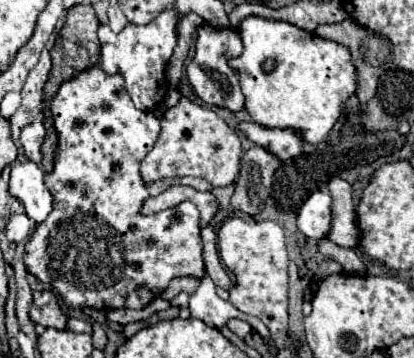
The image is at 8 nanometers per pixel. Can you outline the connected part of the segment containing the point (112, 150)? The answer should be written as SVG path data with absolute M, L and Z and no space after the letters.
M99 65L79 73L59 87L51 103L59 145L55 167L47 175L55 181L55 201L49 217L37 225L31 241L25 245L25 265L41 283L49 283L69 307L95 309L141 309L155 299L173 277L189 275L201 279L205 275L203 247L199 237L199 211L191 201L177 207L141 217L135 209L151 195L159 195L169 185L189 185L195 189L213 189L209 181L197 177L171 177L155 183L145 183L139 165L155 145L161 131L159 117L149 111L135 109L119 75L107 77Z

